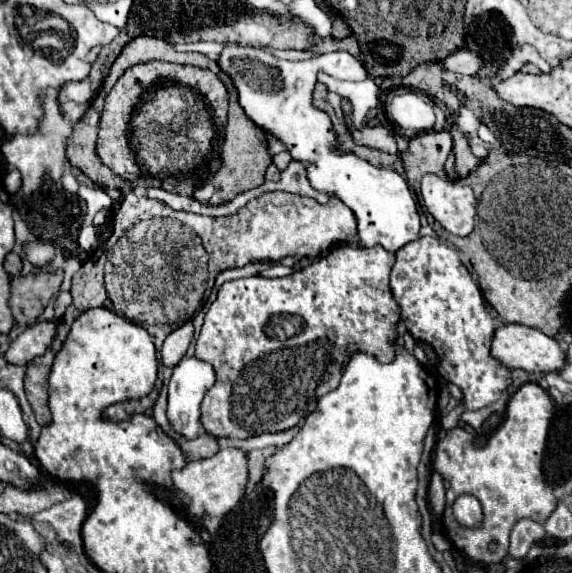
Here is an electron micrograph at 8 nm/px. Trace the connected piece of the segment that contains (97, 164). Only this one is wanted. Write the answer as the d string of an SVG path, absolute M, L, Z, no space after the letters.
M79 120L73 126L73 136L69 138L69 144L67 144L67 158L71 166L77 166L97 186L123 190L125 186L123 178L107 170L95 154L95 142L97 142L97 130L99 130L97 126L99 124L87 124L85 120Z

